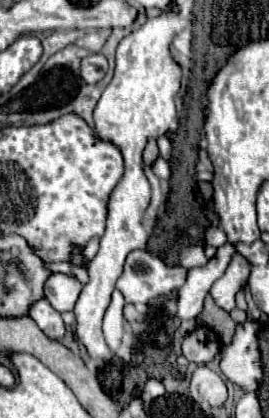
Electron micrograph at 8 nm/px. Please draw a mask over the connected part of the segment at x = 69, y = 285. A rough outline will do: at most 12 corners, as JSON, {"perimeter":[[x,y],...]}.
{"perimeter":[[54,273],[44,287],[46,299],[60,313],[74,309],[80,281]]}

